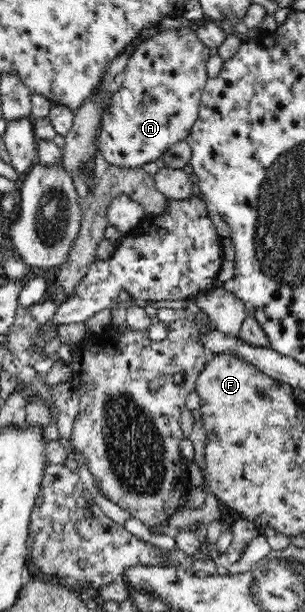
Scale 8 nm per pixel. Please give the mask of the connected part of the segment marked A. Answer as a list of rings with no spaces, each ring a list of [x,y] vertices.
[[[189,25],[181,29],[157,31],[152,37],[136,46],[130,55],[124,72],[121,89],[112,93],[101,117],[97,134],[100,155],[114,167],[142,167],[156,161],[169,147],[188,139],[194,122],[199,118],[201,97],[206,85],[206,62],[210,58],[210,48],[200,41]]]

